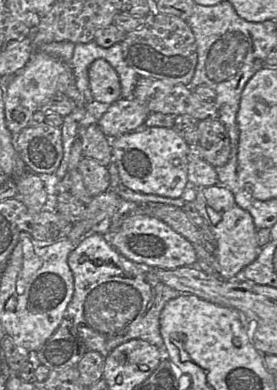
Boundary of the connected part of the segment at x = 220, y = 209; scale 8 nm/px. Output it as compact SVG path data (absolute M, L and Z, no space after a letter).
M222 185L197 189L194 204L217 242L215 254L217 275L226 281L239 278L243 269L257 258L261 250L257 242L257 228L251 214L240 208L235 202L233 193Z

